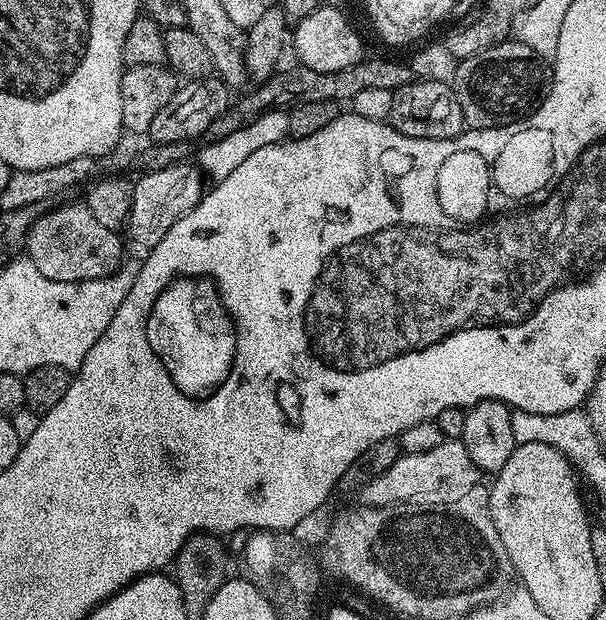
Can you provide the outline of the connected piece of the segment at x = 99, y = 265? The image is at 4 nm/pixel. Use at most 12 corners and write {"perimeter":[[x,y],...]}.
{"perimeter":[[87,203],[42,214],[26,256],[51,280],[97,280],[125,259]]}

